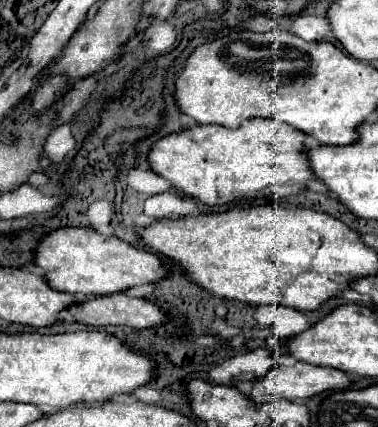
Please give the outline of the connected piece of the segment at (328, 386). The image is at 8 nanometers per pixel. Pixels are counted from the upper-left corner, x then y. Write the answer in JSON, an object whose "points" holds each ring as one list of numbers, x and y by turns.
{"points":[[298,361,292,367,278,365,272,371,268,371,266,377,262,377,262,379,258,379,254,383,250,399,256,401,256,403,268,403,268,401,274,401,274,399,280,399,280,397,294,399,294,401,306,401,306,399,310,399,310,397,314,397,318,393,348,389,350,385,352,385,352,379,346,373,342,373,342,371,334,369,334,367,318,367,318,365]]}

